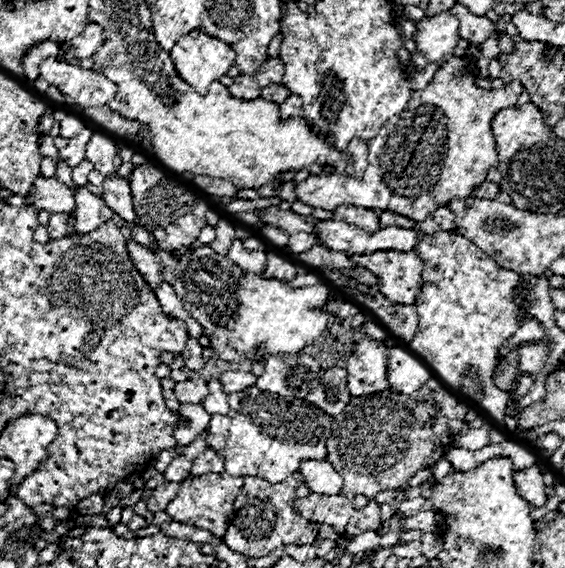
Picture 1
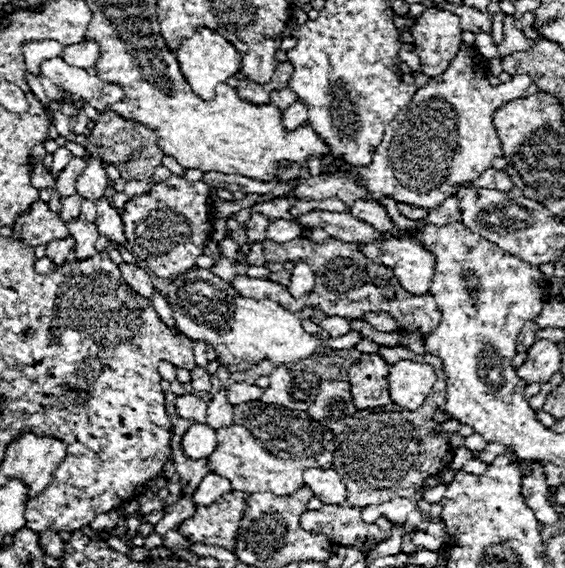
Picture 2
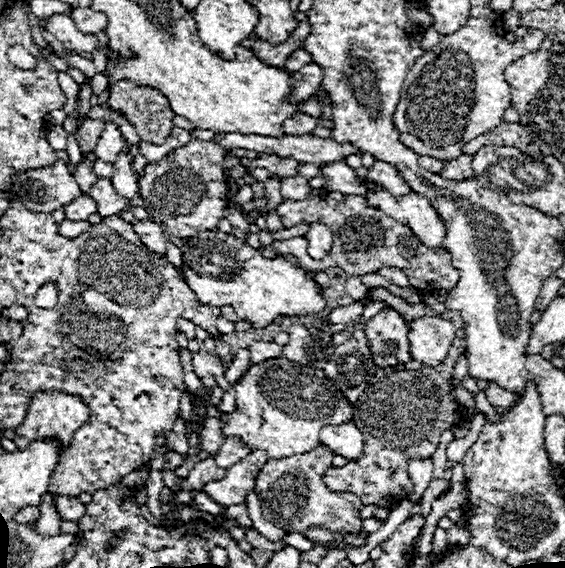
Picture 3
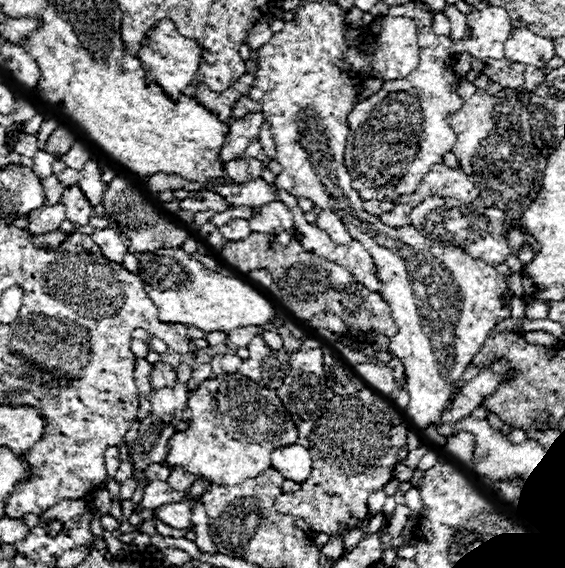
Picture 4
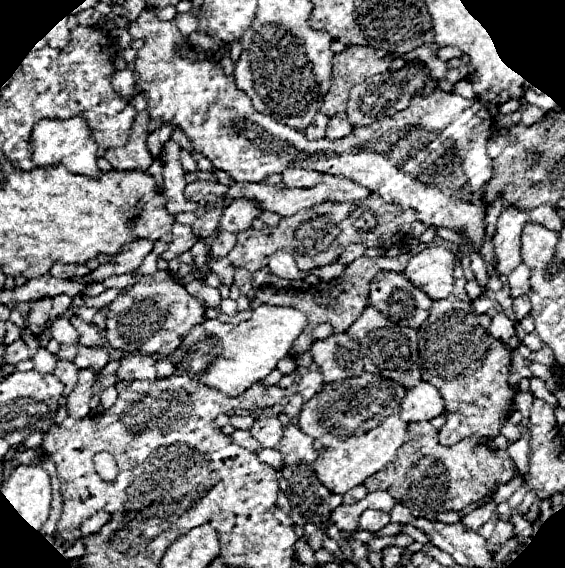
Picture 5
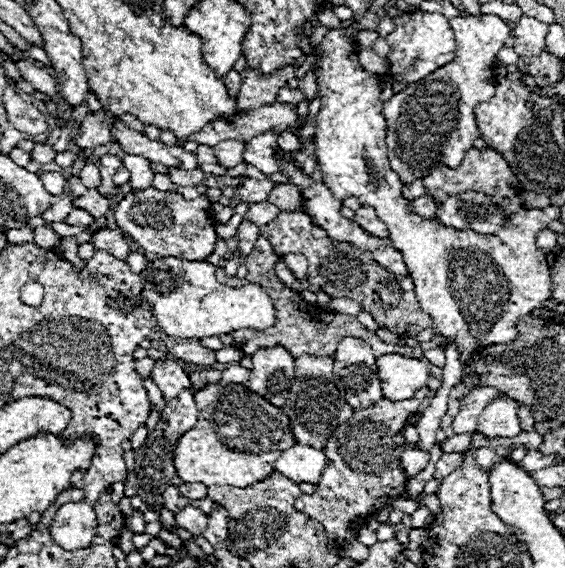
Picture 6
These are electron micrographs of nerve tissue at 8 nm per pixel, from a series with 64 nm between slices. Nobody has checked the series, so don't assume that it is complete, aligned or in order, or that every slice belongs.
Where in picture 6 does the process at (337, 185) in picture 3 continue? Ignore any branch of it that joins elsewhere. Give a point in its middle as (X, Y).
(287, 196)

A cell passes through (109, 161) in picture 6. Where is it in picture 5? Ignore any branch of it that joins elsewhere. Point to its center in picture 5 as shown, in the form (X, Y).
(89, 334)

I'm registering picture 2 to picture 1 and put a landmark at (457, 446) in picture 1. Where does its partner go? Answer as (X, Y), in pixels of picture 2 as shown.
(461, 461)

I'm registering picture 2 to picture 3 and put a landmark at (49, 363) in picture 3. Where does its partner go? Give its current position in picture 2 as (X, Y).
(29, 400)

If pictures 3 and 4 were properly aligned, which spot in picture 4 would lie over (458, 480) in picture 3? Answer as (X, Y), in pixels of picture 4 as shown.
(412, 506)

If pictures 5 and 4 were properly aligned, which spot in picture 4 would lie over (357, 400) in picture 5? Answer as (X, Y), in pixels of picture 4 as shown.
(248, 409)

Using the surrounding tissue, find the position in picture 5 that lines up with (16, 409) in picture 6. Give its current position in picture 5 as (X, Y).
(171, 556)

